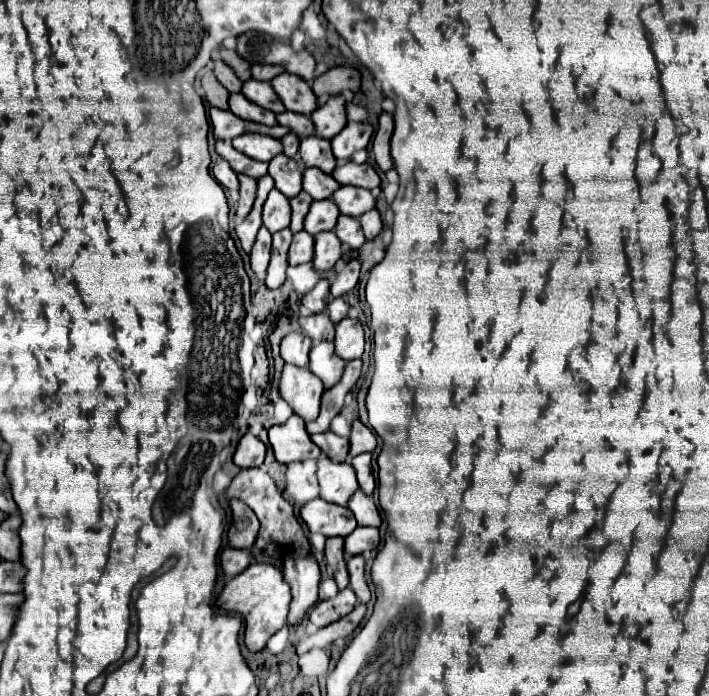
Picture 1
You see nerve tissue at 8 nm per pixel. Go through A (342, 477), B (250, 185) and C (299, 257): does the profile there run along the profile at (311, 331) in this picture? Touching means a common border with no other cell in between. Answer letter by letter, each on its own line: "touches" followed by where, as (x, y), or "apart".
A: apart
B: apart
C: apart

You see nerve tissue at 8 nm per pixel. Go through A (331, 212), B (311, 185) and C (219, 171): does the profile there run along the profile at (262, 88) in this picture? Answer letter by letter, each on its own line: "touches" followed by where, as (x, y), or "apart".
A: apart
B: apart
C: apart

